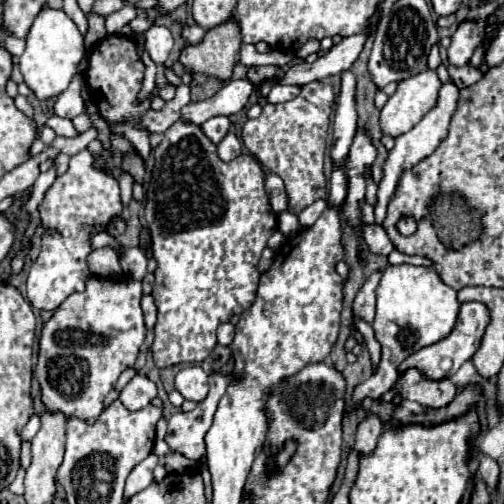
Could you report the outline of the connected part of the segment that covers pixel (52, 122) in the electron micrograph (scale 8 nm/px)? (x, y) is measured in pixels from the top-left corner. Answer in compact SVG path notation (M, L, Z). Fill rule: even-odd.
M55 115L47 121L47 127L51 127L61 137L73 138L77 135L77 131L75 131L75 127L69 119L61 119L61 117L55 117Z

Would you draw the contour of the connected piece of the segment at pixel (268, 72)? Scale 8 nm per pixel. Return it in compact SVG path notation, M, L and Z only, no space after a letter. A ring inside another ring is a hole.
M249 67L247 69L247 77L255 83L255 85L259 85L261 81L265 81L265 79L271 79L271 77L275 77L277 75L277 67Z

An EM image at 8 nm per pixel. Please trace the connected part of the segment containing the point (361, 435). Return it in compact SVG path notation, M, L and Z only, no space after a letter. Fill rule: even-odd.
M369 413L357 427L357 435L355 435L355 451L367 455L375 449L377 439L381 435L381 419L375 413Z

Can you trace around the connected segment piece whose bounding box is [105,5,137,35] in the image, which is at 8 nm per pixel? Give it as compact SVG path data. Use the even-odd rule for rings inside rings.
M125 5L123 9L111 13L107 19L105 19L105 27L107 27L107 33L121 33L121 29L131 23L133 19L137 17L137 9L133 5Z

